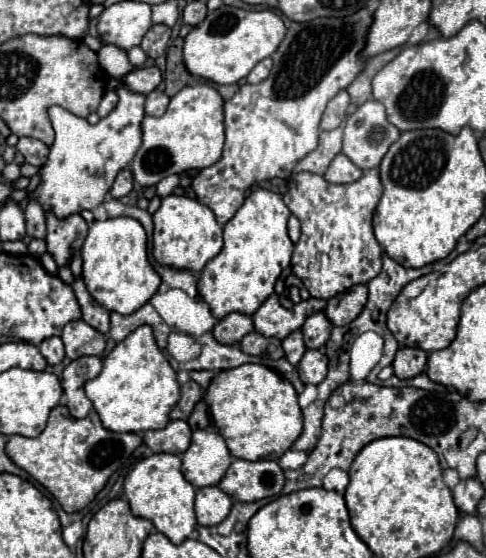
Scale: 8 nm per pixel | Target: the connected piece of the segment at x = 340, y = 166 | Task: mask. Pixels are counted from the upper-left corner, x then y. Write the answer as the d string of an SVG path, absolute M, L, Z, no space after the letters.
M338 154L324 174L324 178L330 184L350 184L350 182L356 182L360 176L362 176L362 170L354 166L344 154Z

